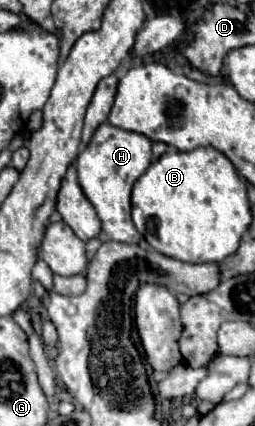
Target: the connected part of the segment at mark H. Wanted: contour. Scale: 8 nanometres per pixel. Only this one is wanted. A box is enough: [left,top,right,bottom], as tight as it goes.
[76,123,152,243]

